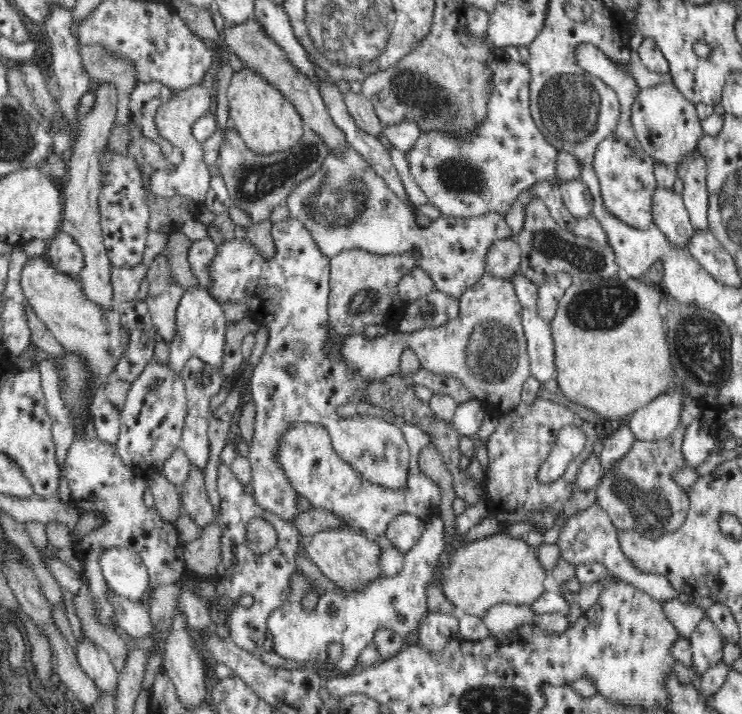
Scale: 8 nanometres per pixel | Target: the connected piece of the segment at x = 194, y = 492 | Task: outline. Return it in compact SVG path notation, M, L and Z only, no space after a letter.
M191 465L189 477L179 491L182 508L187 516L190 516L190 520L193 520L193 526L200 531L213 524L213 520L216 519L205 487L205 477L205 472L199 472L194 465Z

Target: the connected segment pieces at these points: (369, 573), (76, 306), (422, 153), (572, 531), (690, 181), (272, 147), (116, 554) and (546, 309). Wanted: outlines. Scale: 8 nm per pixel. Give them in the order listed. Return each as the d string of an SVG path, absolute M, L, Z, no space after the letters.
M345 527L317 532L304 544L307 557L337 586L352 589L364 588L366 584L382 578L380 556L383 543L378 538L349 530Z
M46 255L29 257L21 272L20 284L36 317L48 327L54 338L62 345L65 352L75 356L89 374L87 386L91 390L89 398L101 398L102 386L108 376L116 370L120 358L128 352L128 327L116 319L113 310L103 310L99 304L86 299L81 285L74 276L60 273L46 260Z
M495 58L492 67L494 86L487 117L468 140L457 142L451 136L440 132L420 132L416 142L405 152L414 181L428 197L428 203L440 210L442 217L471 218L475 215L489 214L491 211L505 217L525 191L542 182L560 184L556 165L557 150L539 132L530 113L531 74L527 61L520 63Z
M596 502L586 510L580 511L567 519L567 523L561 528L556 543L561 557L574 565L586 562L599 562L620 580L634 585L636 588L647 592L652 598L659 601L670 601L678 598L679 593L674 590L668 578L656 573L642 573L630 563L622 553L618 544L618 530L613 525L609 514Z
M699 152L694 157L682 164L678 169L677 178L684 181L684 192L681 198L689 213L689 219L694 229L699 231L708 231L709 224L709 196L706 183L707 170L706 162Z
M252 68L232 74L227 95L231 126L254 154L288 151L302 138L306 126L295 106L268 79Z
M128 547L104 550L99 563L110 588L128 600L138 599L150 584L146 565L138 553Z
M558 271L556 274L550 275L550 278L547 278L539 286L536 310L540 318L544 318L549 322L554 319L560 300L573 283L570 274Z

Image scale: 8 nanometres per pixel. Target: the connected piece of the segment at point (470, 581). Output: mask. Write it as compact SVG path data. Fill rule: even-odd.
M502 532L463 544L457 542L447 550L439 564L439 584L454 608L464 610L466 615L484 618L494 605L514 603L515 605L532 605L544 593L544 579L547 571L538 561L536 548L527 544L524 538L515 538Z

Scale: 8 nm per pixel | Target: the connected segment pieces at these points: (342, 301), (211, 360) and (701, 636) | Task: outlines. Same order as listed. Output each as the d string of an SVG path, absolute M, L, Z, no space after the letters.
M353 249L340 252L330 259L330 294L327 298L327 315L330 326L346 336L360 334L370 324L387 324L404 315L406 305L398 295L398 282L412 272L421 261L411 254L390 256Z
M200 285L199 287L185 289L184 297L180 300L176 312L175 335L169 344L168 365L170 365L172 373L181 375L185 362L190 357L196 356L212 365L214 371L221 375L227 322L220 303L212 297L208 289Z
M704 615L688 639L691 644L694 675L701 678L706 670L722 662L723 639L721 631L714 626L713 619Z

